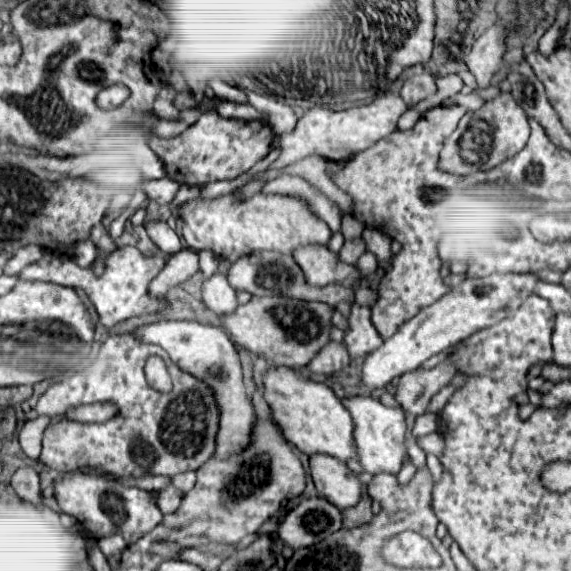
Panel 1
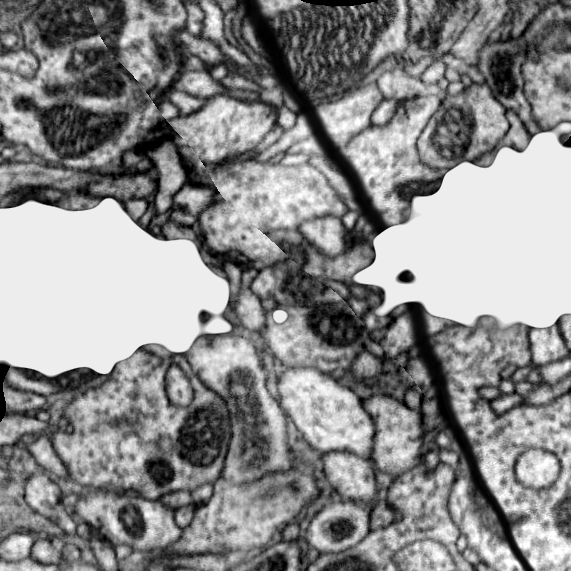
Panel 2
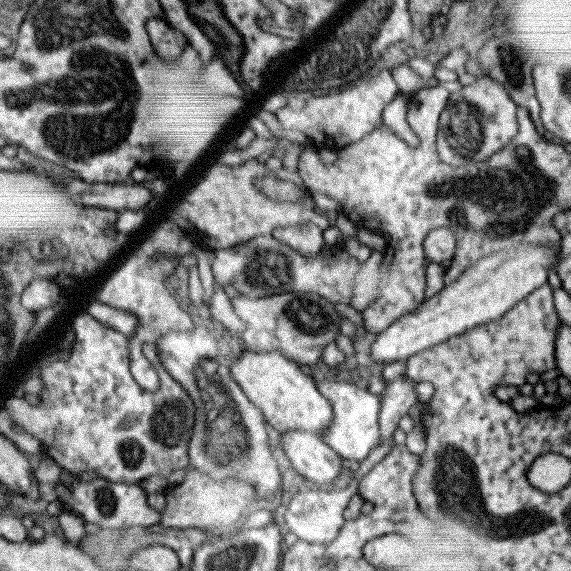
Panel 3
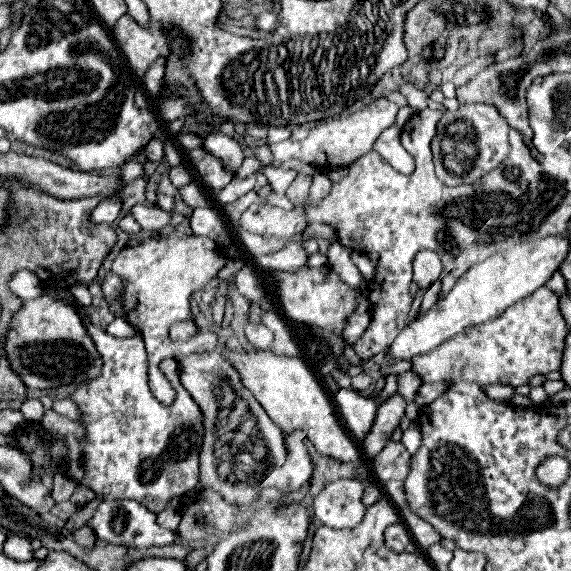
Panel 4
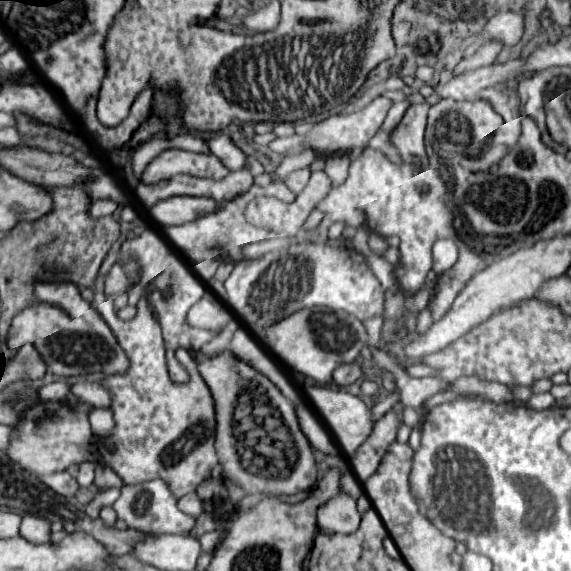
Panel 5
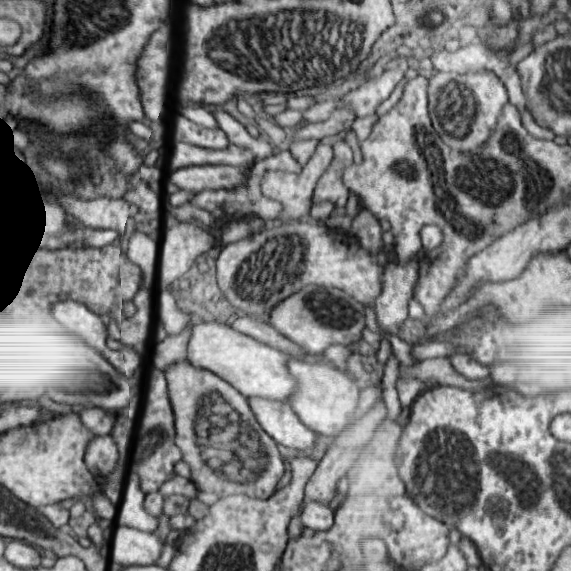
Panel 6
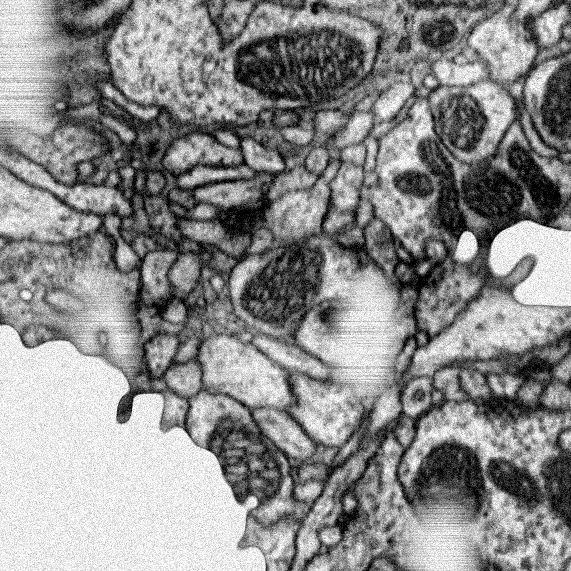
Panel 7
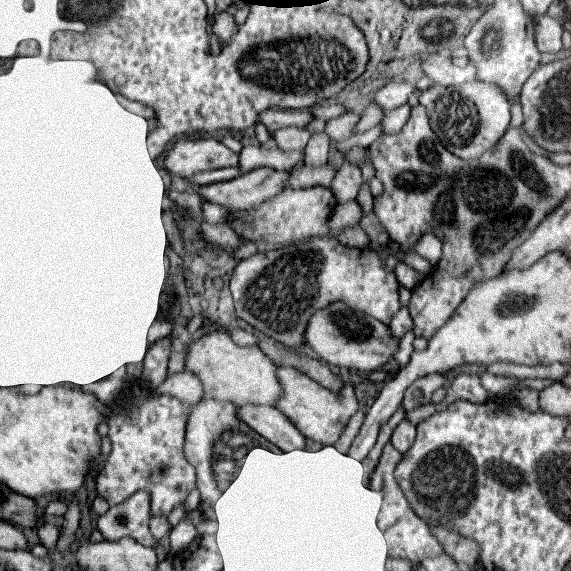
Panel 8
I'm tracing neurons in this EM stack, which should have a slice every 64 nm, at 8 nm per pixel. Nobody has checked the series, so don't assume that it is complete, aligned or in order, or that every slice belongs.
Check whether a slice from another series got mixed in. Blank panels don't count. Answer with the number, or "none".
none

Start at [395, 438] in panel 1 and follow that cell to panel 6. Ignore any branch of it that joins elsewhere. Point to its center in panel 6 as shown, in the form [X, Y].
[327, 400]

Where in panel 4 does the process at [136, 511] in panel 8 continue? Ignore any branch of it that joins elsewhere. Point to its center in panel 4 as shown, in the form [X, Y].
[118, 522]

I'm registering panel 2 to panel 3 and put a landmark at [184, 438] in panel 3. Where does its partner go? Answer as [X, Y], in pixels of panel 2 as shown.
[214, 457]

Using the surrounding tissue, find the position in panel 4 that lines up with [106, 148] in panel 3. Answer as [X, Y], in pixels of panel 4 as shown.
[93, 136]

